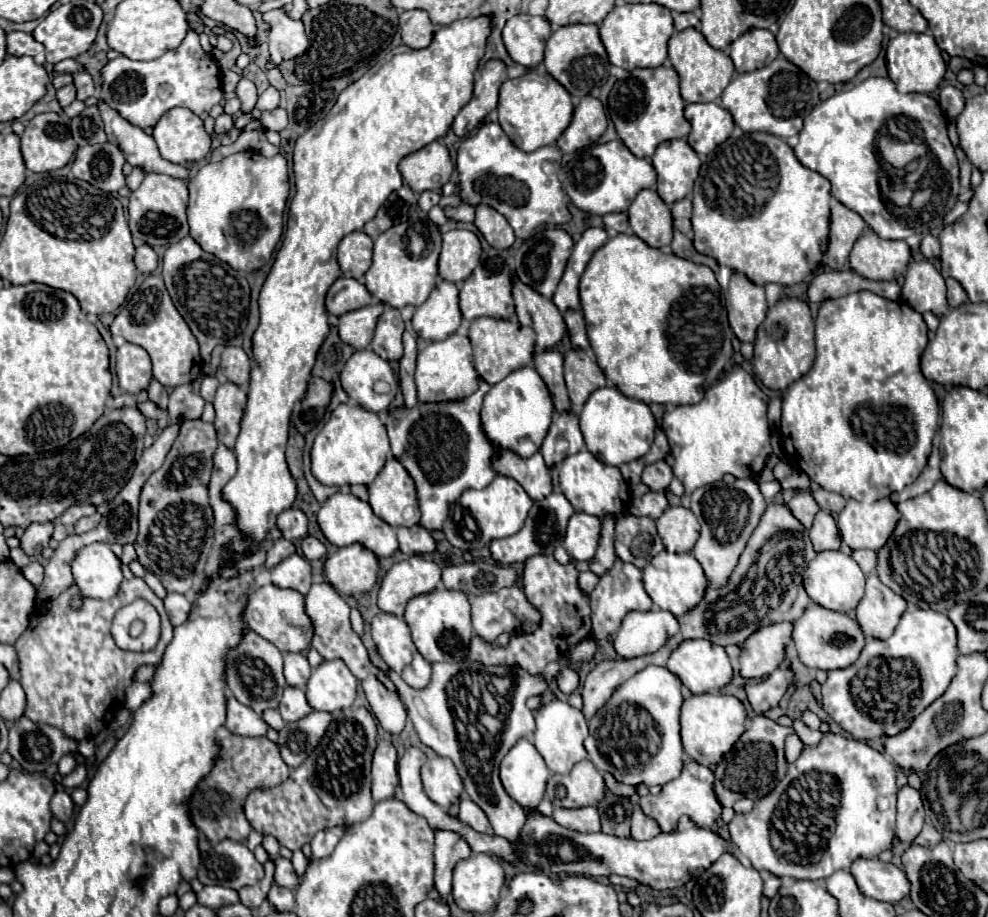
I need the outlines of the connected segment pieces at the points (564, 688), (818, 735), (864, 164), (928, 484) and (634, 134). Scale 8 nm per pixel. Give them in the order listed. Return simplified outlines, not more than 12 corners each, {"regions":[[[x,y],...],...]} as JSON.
{"regions":[[[563,665],[555,679],[561,693],[579,689],[579,675]],[[803,721],[793,729],[805,745],[819,745],[821,731],[809,729]],[[871,77],[821,101],[793,151],[881,239],[905,240],[877,183],[875,135],[919,121],[959,175],[947,119],[929,95]],[[933,446],[928,463],[915,483],[890,499],[900,503],[930,491],[942,479],[941,457]],[[671,65],[629,71],[607,107],[637,157],[687,137]]]}

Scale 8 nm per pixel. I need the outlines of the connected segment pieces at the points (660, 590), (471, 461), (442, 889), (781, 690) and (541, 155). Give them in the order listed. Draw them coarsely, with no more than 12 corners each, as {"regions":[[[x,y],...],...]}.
{"regions":[[[661,551],[643,569],[651,601],[685,615],[707,589],[691,553]],[[489,385],[385,417],[415,481],[419,525],[441,531],[465,489],[495,477],[479,419]],[[435,831],[435,889],[451,893],[455,863],[471,853],[455,831]],[[789,661],[745,687],[757,715],[779,705],[791,683]],[[495,121],[457,151],[459,197],[519,239],[571,219],[555,145],[517,149]]]}

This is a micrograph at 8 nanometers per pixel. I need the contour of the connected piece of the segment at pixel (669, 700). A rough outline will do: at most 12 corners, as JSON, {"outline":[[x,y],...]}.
{"outline":[[647,665],[589,721],[619,783],[681,775],[681,681]]}

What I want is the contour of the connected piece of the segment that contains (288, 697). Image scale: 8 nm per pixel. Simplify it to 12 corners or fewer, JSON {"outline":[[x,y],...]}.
{"outline":[[285,687],[279,713],[285,723],[309,715],[305,693],[297,687]]}

